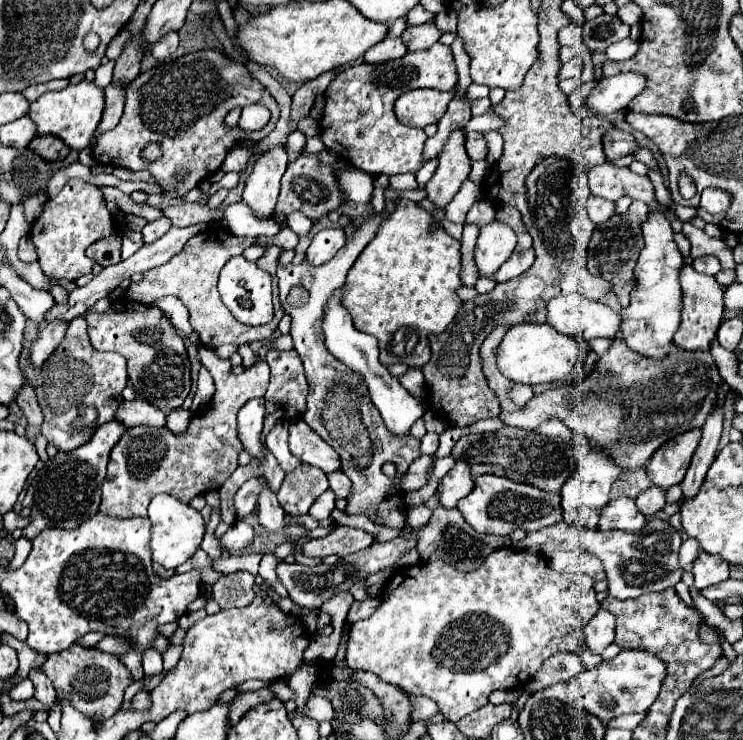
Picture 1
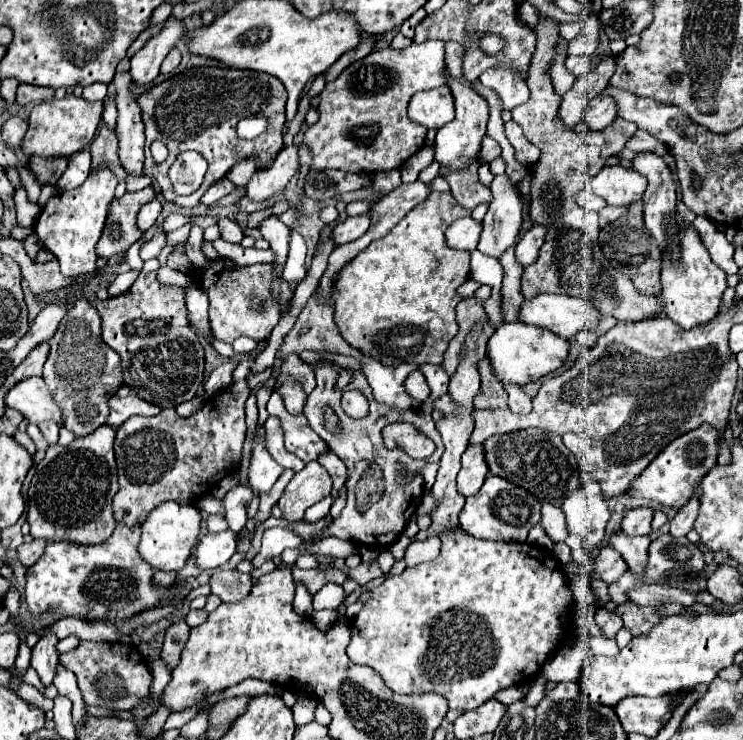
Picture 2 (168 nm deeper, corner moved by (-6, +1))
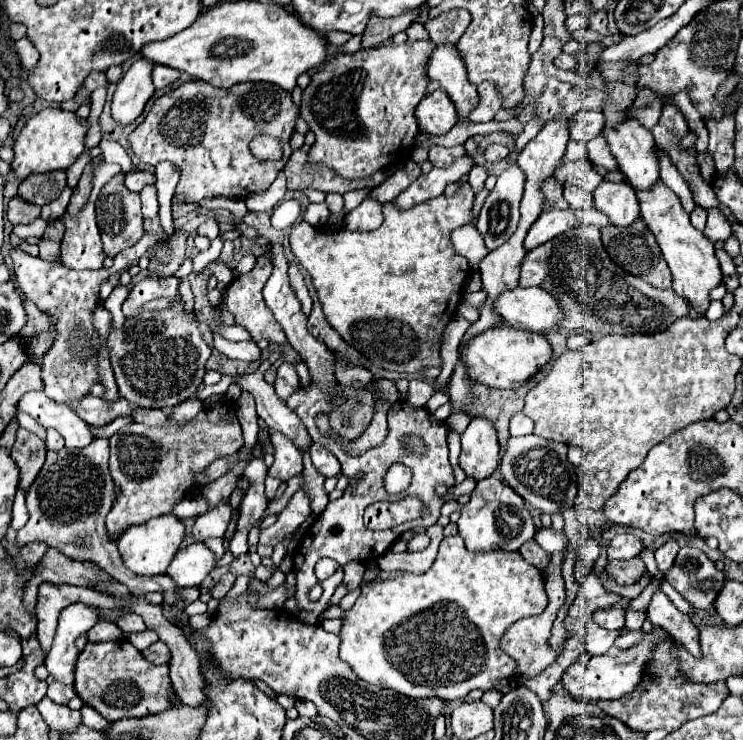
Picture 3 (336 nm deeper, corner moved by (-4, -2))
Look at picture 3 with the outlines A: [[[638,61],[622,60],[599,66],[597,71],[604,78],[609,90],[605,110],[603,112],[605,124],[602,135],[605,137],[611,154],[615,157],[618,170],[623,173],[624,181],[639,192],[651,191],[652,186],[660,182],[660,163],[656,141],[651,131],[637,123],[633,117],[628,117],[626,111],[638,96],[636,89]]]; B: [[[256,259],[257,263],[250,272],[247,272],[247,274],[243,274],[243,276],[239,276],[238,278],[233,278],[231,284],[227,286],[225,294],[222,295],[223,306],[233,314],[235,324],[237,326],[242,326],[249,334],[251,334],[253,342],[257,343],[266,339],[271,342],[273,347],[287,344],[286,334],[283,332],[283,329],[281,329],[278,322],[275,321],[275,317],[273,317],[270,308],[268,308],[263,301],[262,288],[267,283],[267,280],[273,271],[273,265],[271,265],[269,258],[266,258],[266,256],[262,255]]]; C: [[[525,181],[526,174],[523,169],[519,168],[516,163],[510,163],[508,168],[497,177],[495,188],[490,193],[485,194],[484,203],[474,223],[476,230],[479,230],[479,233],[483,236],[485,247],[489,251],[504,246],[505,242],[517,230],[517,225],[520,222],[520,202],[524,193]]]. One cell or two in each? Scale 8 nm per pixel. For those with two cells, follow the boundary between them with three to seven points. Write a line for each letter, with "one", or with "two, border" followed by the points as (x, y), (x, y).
A: one
B: one
C: one

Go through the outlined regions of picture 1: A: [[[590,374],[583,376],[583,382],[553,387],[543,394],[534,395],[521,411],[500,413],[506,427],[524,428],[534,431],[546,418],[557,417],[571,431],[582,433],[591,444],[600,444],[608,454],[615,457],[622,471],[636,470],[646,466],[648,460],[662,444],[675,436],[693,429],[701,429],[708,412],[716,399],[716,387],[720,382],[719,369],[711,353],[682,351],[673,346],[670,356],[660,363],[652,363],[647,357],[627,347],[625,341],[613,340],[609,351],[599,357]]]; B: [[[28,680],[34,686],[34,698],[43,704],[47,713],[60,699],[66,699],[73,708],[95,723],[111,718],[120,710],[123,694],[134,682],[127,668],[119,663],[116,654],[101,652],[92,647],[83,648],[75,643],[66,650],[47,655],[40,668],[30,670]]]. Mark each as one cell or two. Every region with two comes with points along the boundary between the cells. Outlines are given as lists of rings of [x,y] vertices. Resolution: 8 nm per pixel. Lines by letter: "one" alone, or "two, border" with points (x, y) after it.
A: one
B: two, border (39, 669), (50, 681), (59, 699)

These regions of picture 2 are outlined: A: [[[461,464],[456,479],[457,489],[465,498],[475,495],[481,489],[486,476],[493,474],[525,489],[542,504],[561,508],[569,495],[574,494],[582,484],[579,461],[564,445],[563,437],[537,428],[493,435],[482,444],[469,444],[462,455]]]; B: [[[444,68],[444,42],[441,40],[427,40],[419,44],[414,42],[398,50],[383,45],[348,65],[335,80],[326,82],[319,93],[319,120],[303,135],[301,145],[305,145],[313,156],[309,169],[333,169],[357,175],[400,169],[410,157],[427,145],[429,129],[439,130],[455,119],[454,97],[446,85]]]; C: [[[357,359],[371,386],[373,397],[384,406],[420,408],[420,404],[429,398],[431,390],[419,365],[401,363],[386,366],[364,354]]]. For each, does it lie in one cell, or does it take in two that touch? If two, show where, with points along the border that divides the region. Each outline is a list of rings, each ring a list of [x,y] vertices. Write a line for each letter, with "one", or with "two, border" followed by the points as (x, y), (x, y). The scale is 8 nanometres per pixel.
A: two, border (482, 444), (485, 462), (490, 473)
B: two, border (445, 84), (435, 88), (420, 90), (408, 102), (407, 114), (427, 130)
C: two, border (419, 370), (415, 369), (404, 380), (403, 386), (420, 403)

